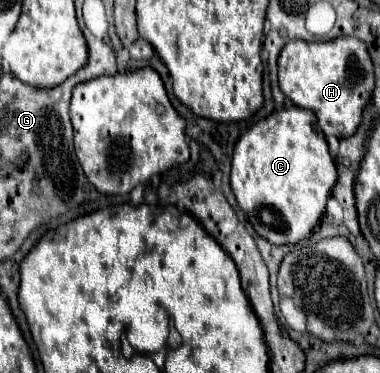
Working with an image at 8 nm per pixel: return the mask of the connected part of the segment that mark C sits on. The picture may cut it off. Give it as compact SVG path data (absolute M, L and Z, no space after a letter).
M298 106L272 112L268 118L256 122L246 134L242 134L234 146L230 176L232 192L254 230L272 244L296 244L310 236L324 216L326 200L336 184L336 178L334 158L330 156L324 134L316 126L316 116Z

